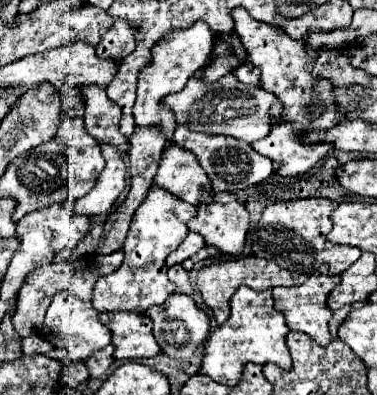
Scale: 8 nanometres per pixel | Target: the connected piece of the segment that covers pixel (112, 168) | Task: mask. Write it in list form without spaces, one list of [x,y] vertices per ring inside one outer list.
[[[98,141],[106,159],[106,167],[104,171],[98,175],[94,187],[76,201],[76,211],[88,217],[100,215],[100,213],[108,213],[112,203],[118,199],[118,195],[124,189],[124,175],[126,175],[126,165],[122,159],[122,153],[118,153],[116,147]]]

